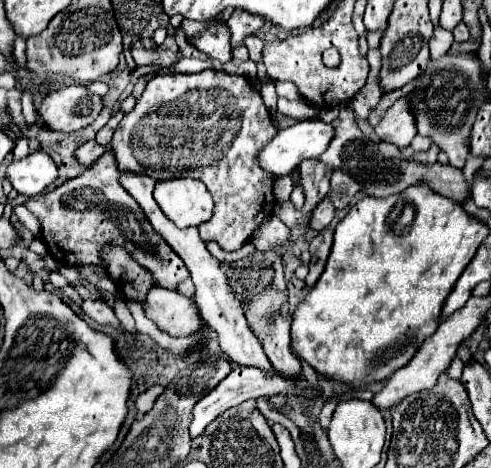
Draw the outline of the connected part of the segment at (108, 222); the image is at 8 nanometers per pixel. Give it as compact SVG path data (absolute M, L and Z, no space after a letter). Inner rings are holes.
M108 147L106 153L98 157L94 165L90 165L80 177L70 179L54 191L30 197L26 207L40 219L42 241L46 243L50 255L60 261L60 265L76 267L82 263L96 263L102 267L104 261L98 257L100 245L118 243L124 245L140 265L152 271L156 285L160 287L176 289L184 279L190 277L180 257L176 257L176 253L168 249L168 243L164 243L162 237L154 233L140 205L136 205L130 193L120 185L112 147Z

